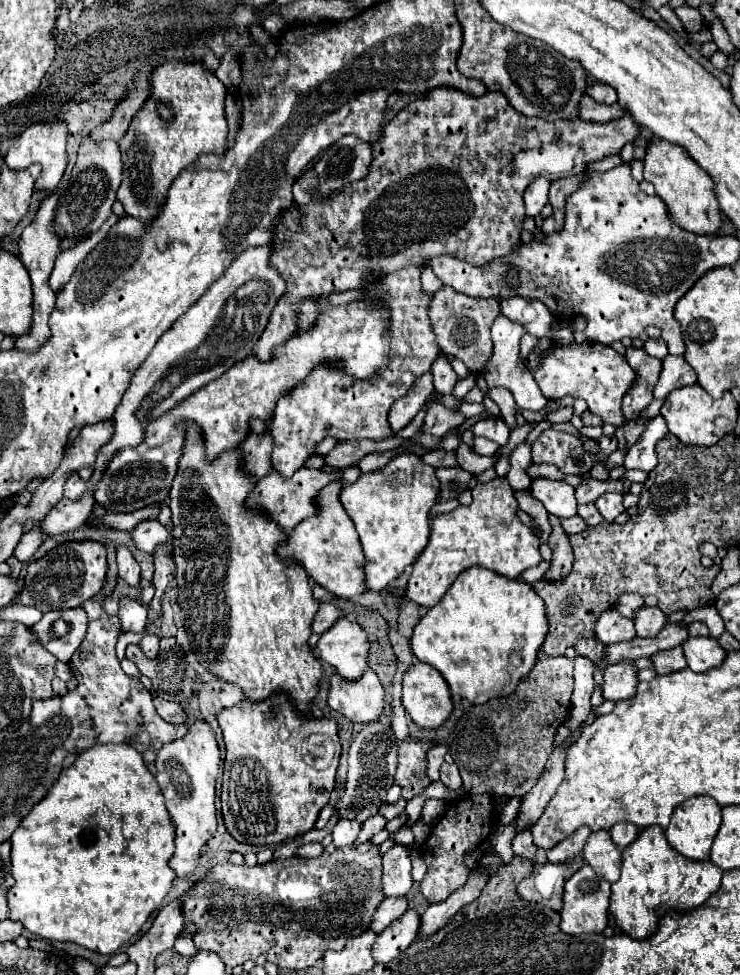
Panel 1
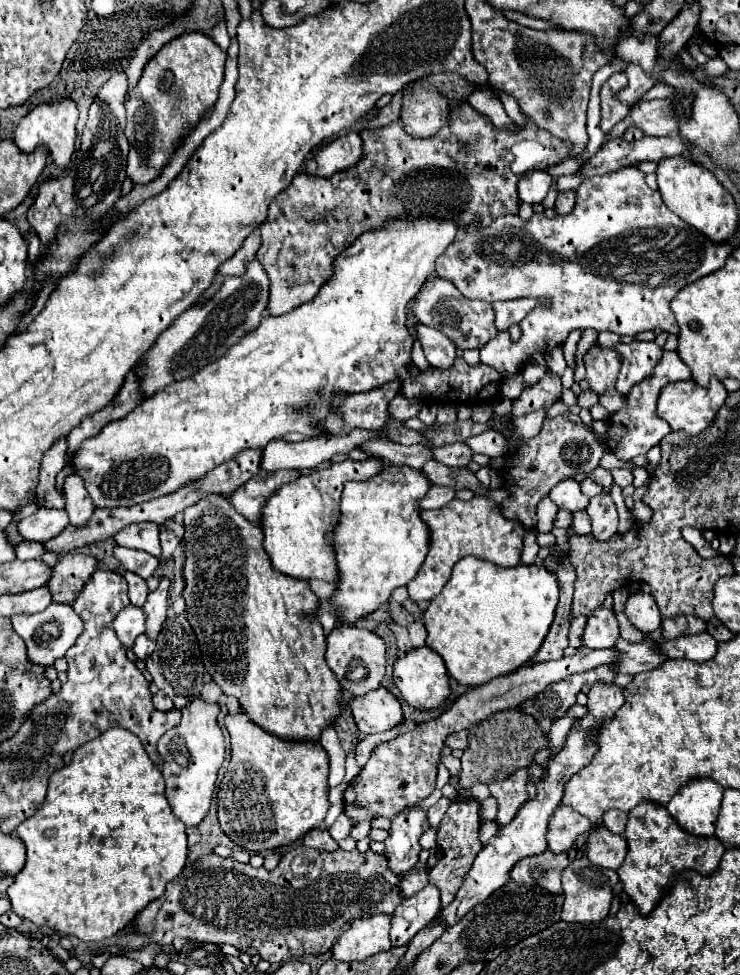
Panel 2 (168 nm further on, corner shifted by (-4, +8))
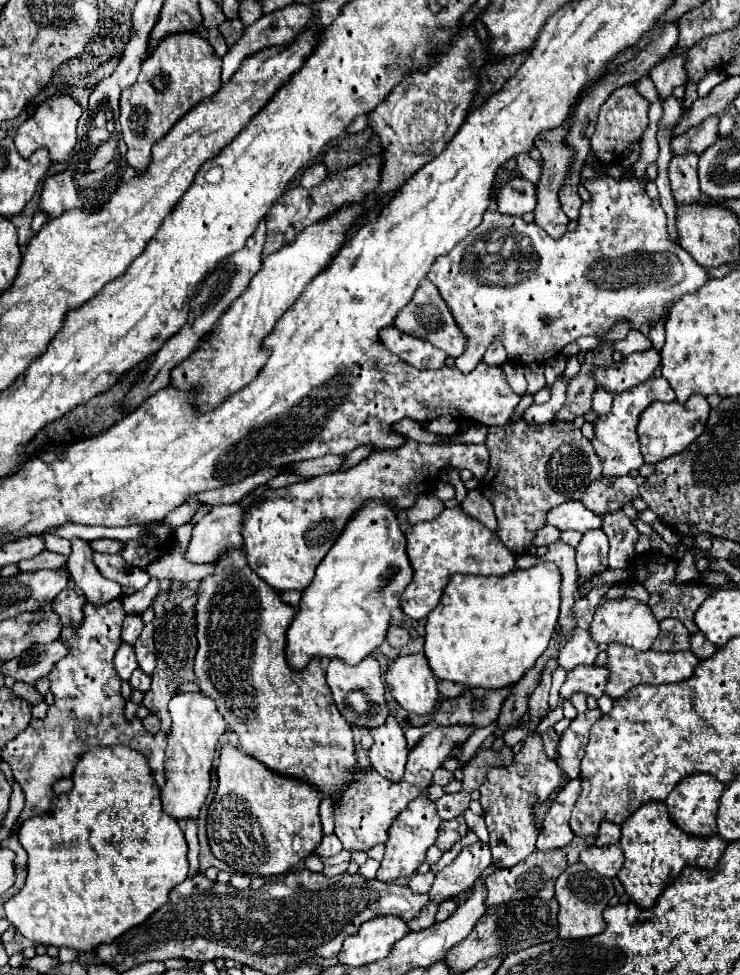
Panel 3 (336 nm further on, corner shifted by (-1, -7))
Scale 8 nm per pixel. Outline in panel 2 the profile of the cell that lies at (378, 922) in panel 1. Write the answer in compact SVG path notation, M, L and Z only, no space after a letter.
M412 870L412 872L404 874L402 880L400 880L402 896L404 896L404 898L410 898L410 896L414 896L416 892L420 892L426 884L428 884L426 872L416 872L416 870Z

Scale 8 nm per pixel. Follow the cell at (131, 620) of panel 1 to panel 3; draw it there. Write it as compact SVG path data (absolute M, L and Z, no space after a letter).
M123 643L119 647L119 651L115 653L115 671L117 671L117 675L119 675L121 681L127 681L135 669L137 669L135 651L133 651L133 647L129 647L127 643Z

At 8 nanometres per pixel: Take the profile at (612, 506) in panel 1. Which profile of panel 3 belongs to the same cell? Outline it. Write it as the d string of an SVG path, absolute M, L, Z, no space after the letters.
M587 531L583 533L581 543L577 545L577 597L583 595L581 585L591 581L595 575L607 569L607 551L609 541L603 531Z

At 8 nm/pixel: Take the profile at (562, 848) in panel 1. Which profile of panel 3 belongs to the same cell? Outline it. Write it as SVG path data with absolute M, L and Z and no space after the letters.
M571 779L555 797L551 803L541 827L539 827L539 839L537 849L549 851L549 849L561 849L573 839L573 831L569 827L569 817L575 807L575 801L581 793L581 779Z

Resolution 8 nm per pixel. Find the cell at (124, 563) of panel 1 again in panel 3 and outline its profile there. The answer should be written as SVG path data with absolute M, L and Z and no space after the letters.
M127 615L125 621L123 621L123 633L121 633L121 639L127 641L127 645L133 645L135 639L141 635L143 631L143 621L139 615Z

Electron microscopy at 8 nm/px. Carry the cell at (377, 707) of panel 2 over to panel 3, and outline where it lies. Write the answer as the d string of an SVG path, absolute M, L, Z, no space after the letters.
M389 717L385 725L377 729L369 729L369 733L375 739L373 747L369 749L373 769L381 773L387 781L393 781L393 783L401 781L407 755L409 755L403 729L393 717Z

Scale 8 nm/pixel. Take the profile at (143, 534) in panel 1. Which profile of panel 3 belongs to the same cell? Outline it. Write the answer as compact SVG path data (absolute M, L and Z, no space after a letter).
M95 539L89 543L93 551L97 553L119 553L123 549L123 543L119 543L117 539Z

